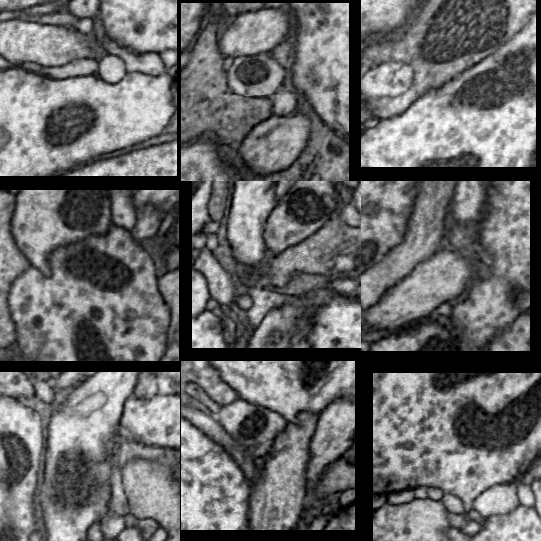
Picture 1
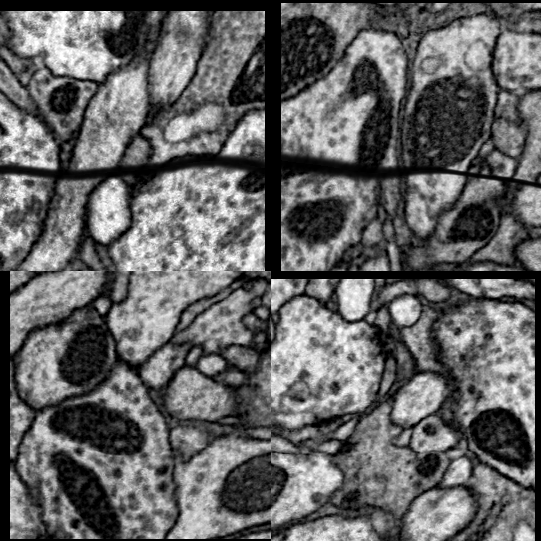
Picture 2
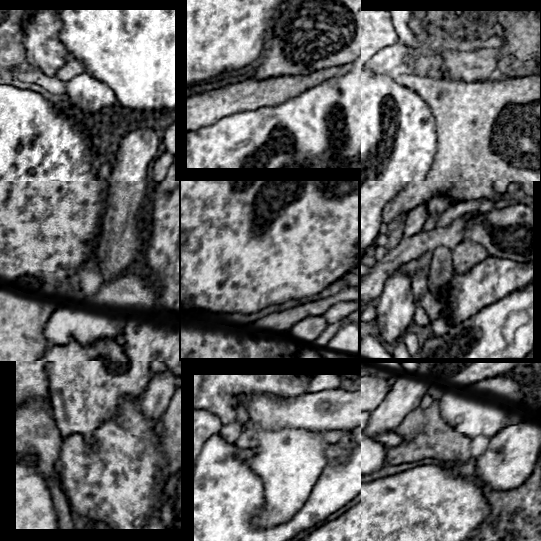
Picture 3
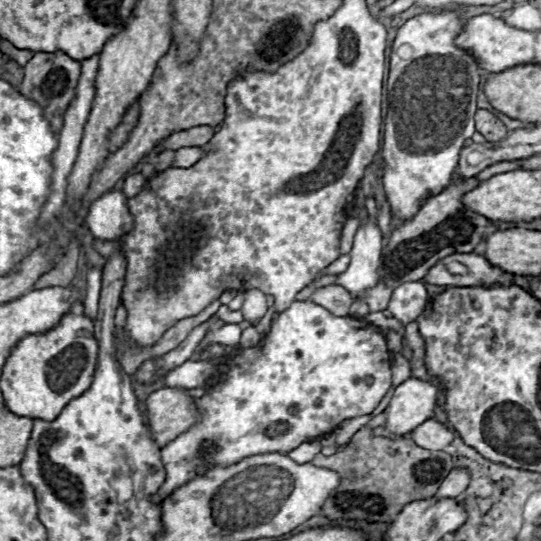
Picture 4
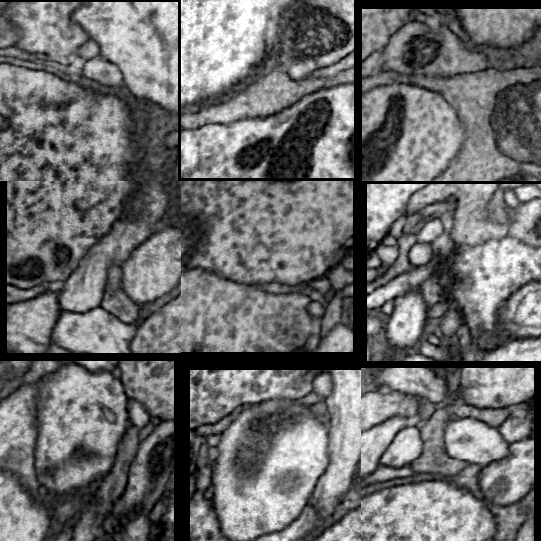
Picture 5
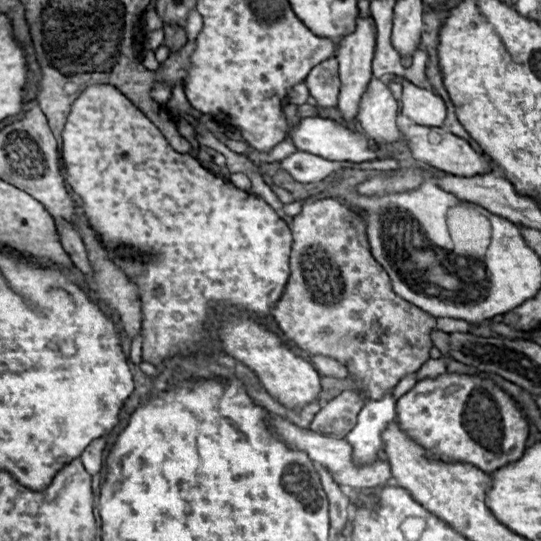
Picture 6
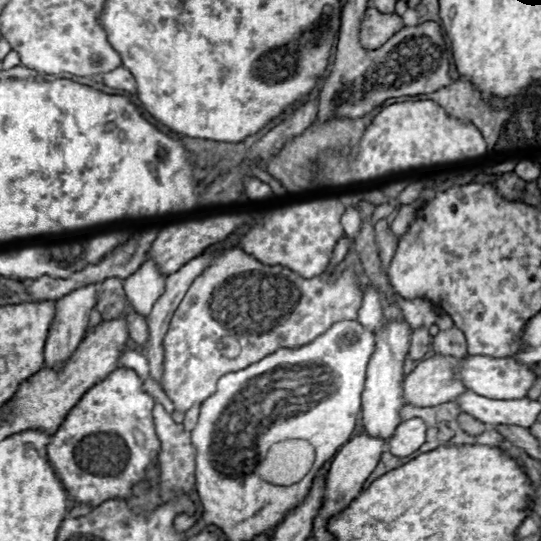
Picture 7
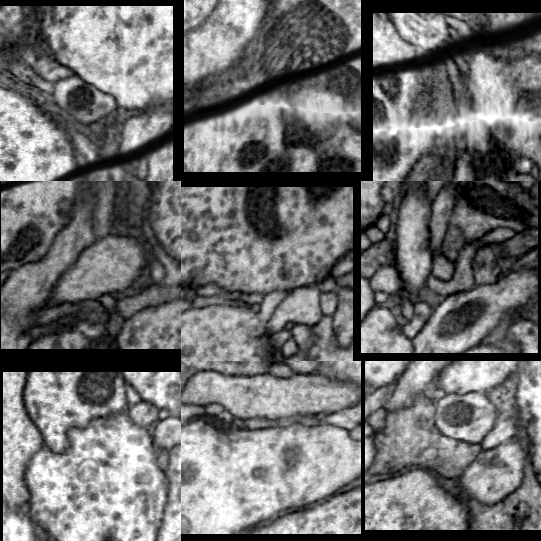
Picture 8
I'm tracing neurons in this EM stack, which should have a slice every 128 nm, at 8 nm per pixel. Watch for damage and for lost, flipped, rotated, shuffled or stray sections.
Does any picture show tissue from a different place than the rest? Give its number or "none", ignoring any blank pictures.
none

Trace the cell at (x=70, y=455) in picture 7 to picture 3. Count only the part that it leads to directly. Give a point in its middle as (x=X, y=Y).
(x=91, y=375)

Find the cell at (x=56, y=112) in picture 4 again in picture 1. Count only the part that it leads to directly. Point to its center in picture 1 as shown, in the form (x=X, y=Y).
(x=255, y=428)

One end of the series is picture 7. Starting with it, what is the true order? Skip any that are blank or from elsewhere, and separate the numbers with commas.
7, 6, 5, 3, 8, 1, 2, 4

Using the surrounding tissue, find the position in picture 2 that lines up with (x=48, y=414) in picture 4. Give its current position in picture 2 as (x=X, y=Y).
(x=55, y=398)

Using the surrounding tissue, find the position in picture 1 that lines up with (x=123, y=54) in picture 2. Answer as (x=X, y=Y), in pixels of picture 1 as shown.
(x=304, y=382)

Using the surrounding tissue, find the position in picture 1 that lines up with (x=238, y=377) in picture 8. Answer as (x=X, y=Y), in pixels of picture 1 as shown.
(x=52, y=27)

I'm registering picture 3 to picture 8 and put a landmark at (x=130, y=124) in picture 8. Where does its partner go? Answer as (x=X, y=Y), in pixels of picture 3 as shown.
(x=127, y=119)

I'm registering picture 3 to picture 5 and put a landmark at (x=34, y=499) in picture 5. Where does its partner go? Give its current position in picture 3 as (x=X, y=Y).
(x=60, y=474)

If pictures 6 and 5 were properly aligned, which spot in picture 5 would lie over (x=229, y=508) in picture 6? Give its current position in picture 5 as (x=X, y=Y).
(x=47, y=189)

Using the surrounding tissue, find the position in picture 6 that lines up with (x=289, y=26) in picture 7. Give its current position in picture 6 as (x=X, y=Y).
(x=14, y=289)

